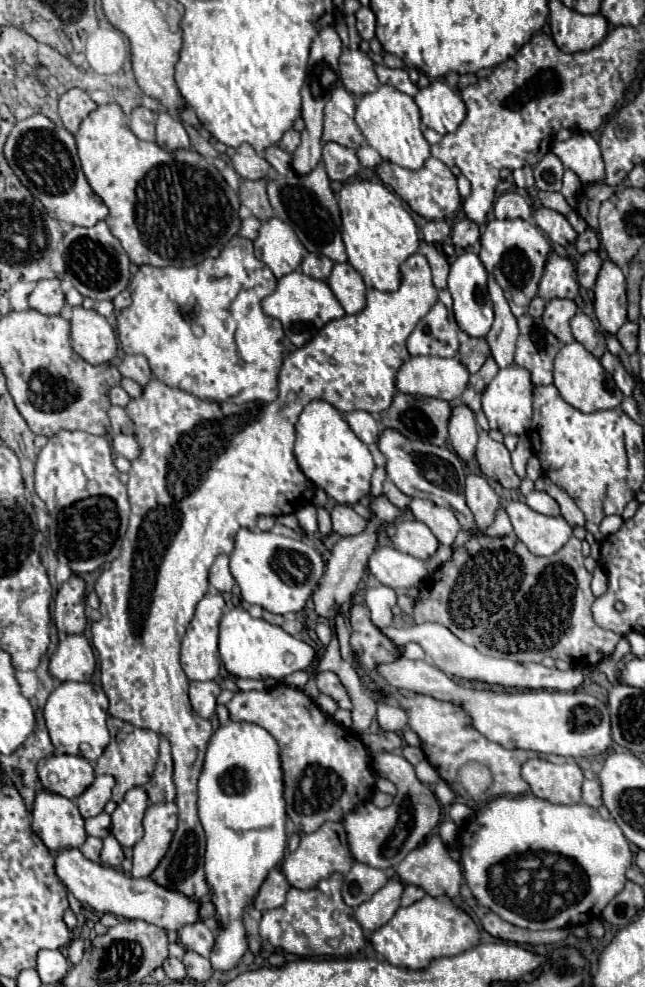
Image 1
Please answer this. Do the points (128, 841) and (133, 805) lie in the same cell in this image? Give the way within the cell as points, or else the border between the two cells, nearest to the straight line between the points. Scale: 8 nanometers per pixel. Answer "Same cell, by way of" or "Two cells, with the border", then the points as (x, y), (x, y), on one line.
Same cell, by way of (128, 823)

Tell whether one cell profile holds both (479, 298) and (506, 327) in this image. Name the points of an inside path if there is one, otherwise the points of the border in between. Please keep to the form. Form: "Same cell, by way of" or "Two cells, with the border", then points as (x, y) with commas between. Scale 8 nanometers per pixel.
Two cells, with the border (485, 338), (488, 335), (488, 332), (490, 331), (490, 328), (492, 327), (495, 318), (493, 302), (490, 298), (490, 293), (488, 290), (489, 275)

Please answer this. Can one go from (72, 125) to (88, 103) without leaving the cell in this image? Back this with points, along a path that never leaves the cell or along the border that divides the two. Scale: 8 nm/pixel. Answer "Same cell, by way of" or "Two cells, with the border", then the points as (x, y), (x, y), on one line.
Same cell, by way of (74, 118), (84, 109)

